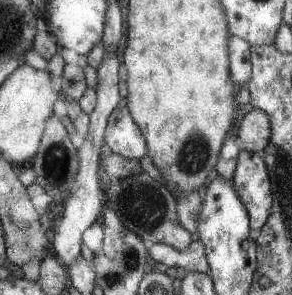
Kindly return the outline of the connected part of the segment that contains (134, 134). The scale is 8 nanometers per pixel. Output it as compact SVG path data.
M126 107L114 108L107 119L103 141L113 154L124 159L139 160L146 155L146 144L139 126L132 122Z

